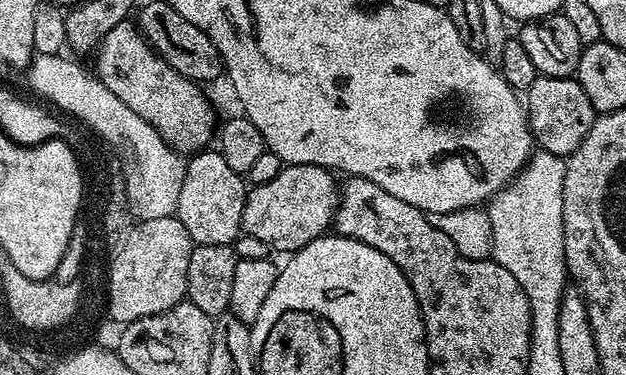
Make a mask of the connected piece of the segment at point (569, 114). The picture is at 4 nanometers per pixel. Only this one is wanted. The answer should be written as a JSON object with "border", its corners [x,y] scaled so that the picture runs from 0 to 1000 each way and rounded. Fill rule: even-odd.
{"border":[[[861,200],[837,248],[837,285],[855,387],[867,405],[899,421],[911,419],[928,389],[952,317],[946,272],[939,272],[939,251],[933,251],[922,211],[907,203],[882,208]]]}

